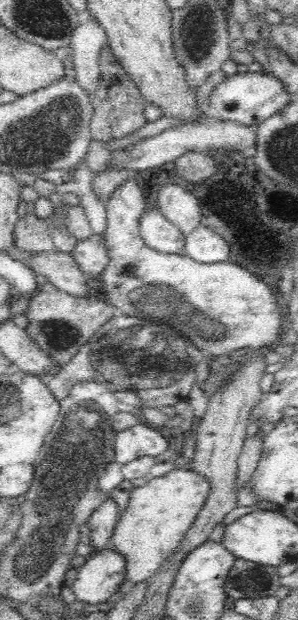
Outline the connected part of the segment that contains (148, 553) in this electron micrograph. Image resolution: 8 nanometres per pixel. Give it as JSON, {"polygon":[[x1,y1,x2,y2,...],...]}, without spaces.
{"polygon":[[188,467,154,477,145,486,132,490,130,502,122,514,118,514,118,522,109,541,111,550,122,555,126,563,124,580,141,583,158,572,161,564,174,552,194,524,208,494,210,481]]}

